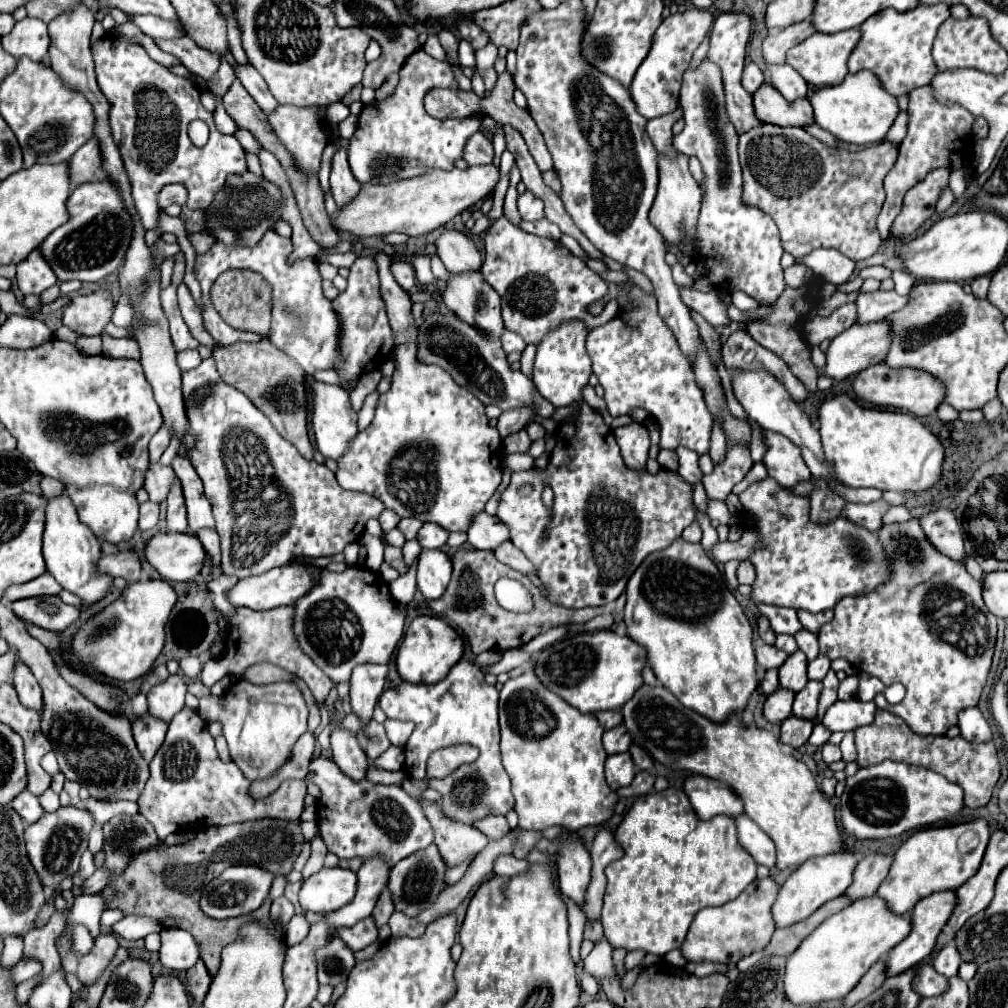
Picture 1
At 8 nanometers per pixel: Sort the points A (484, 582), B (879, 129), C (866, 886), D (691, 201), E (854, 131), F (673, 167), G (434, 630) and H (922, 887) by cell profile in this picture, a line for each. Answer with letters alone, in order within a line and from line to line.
A
B E
C
D F
G
H

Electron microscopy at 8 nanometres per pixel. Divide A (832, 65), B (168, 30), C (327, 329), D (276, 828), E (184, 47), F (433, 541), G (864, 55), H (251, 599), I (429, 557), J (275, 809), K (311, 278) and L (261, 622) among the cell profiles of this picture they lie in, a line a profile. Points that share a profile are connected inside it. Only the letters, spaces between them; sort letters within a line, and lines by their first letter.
A
B
C K
D
E
F
G
H
I
J
L

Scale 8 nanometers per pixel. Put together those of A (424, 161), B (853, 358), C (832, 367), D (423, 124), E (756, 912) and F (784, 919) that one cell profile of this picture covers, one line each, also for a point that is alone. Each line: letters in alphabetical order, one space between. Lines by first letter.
A D
B C
E
F

